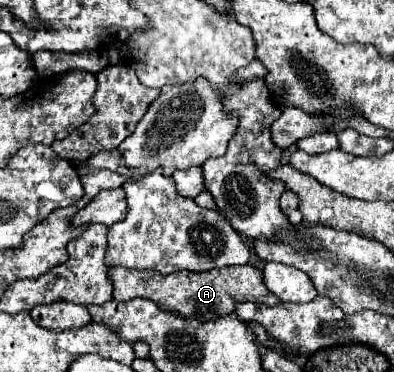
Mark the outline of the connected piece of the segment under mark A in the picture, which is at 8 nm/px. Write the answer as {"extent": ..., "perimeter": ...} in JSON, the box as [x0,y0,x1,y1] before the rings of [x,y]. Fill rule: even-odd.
{"extent":[109,264,279,320],"perimeter":[[[251,264],[243,266],[225,266],[213,268],[207,272],[173,272],[173,274],[157,274],[157,272],[133,272],[127,268],[111,268],[109,278],[113,282],[113,298],[115,300],[131,300],[131,298],[149,298],[157,302],[159,308],[171,310],[185,318],[199,320],[217,320],[235,310],[237,302],[259,302],[259,304],[277,304],[279,300],[265,288],[263,272]]]}

